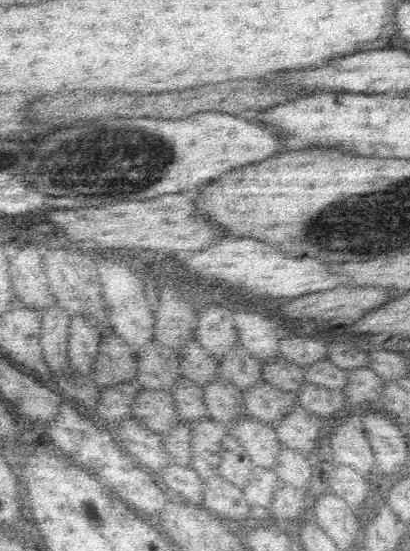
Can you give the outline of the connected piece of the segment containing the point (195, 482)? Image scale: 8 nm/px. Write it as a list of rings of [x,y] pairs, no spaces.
[[[171,461],[161,477],[169,485],[169,489],[177,491],[185,499],[189,499],[189,501],[201,501],[201,477],[191,467],[177,465],[177,463]]]

